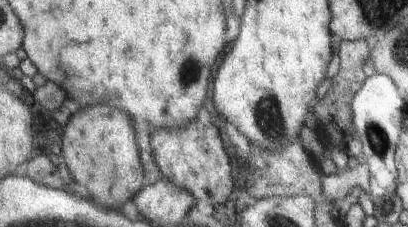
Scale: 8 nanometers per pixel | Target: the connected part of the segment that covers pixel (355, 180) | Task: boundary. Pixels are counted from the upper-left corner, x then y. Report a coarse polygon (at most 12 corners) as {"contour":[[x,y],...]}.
{"contour":[[369,166],[323,174],[323,197],[333,203],[356,186],[368,188]]}

